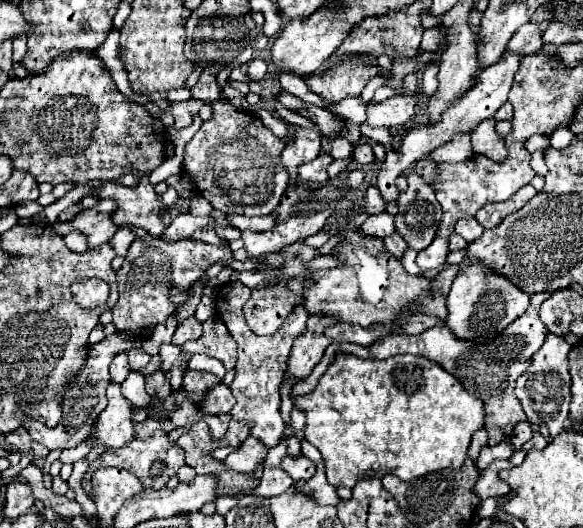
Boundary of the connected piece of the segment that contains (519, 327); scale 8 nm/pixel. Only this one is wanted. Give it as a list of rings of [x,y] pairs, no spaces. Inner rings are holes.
[[[547,291],[533,295],[529,309],[517,321],[513,321],[495,341],[491,341],[483,347],[475,347],[469,341],[457,339],[445,325],[433,327],[433,329],[429,329],[421,335],[389,335],[387,339],[383,339],[379,343],[373,343],[369,347],[361,347],[361,345],[355,345],[355,343],[331,343],[327,347],[321,363],[317,363],[317,367],[305,379],[305,383],[293,385],[291,395],[293,395],[293,399],[297,399],[297,395],[311,393],[317,387],[319,377],[327,371],[329,363],[333,361],[335,353],[339,353],[339,351],[341,353],[351,353],[351,355],[357,355],[357,357],[363,357],[363,359],[387,359],[391,355],[411,353],[411,355],[419,355],[419,357],[425,357],[425,359],[431,359],[431,361],[439,363],[453,377],[457,377],[471,395],[475,395],[477,399],[481,399],[485,403],[485,429],[487,429],[487,435],[489,435],[489,445],[497,445],[497,443],[511,437],[513,427],[519,421],[527,421],[525,411],[521,407],[521,401],[513,393],[513,387],[515,387],[515,379],[521,373],[527,371],[531,355],[543,345],[547,327],[543,323],[539,323],[539,307],[547,297],[549,297]]]

